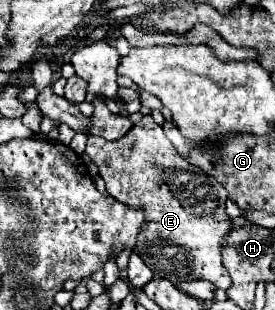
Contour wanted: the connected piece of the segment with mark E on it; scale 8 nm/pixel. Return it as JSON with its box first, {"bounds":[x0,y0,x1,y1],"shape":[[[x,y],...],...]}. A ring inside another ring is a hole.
{"bounds":[85,116,233,290],"shape":[[[143,116],[127,136],[115,142],[89,136],[85,152],[97,164],[99,176],[105,180],[107,192],[115,200],[145,210],[147,230],[139,234],[135,252],[151,266],[157,278],[177,280],[175,286],[179,286],[179,280],[209,280],[223,290],[231,286],[231,276],[221,262],[221,248],[233,228],[225,212],[227,192],[217,180],[199,172],[179,156],[163,134],[163,128],[157,126],[151,116]],[[167,170],[183,170],[187,178],[163,176]],[[171,244],[179,248],[171,248]]]}

